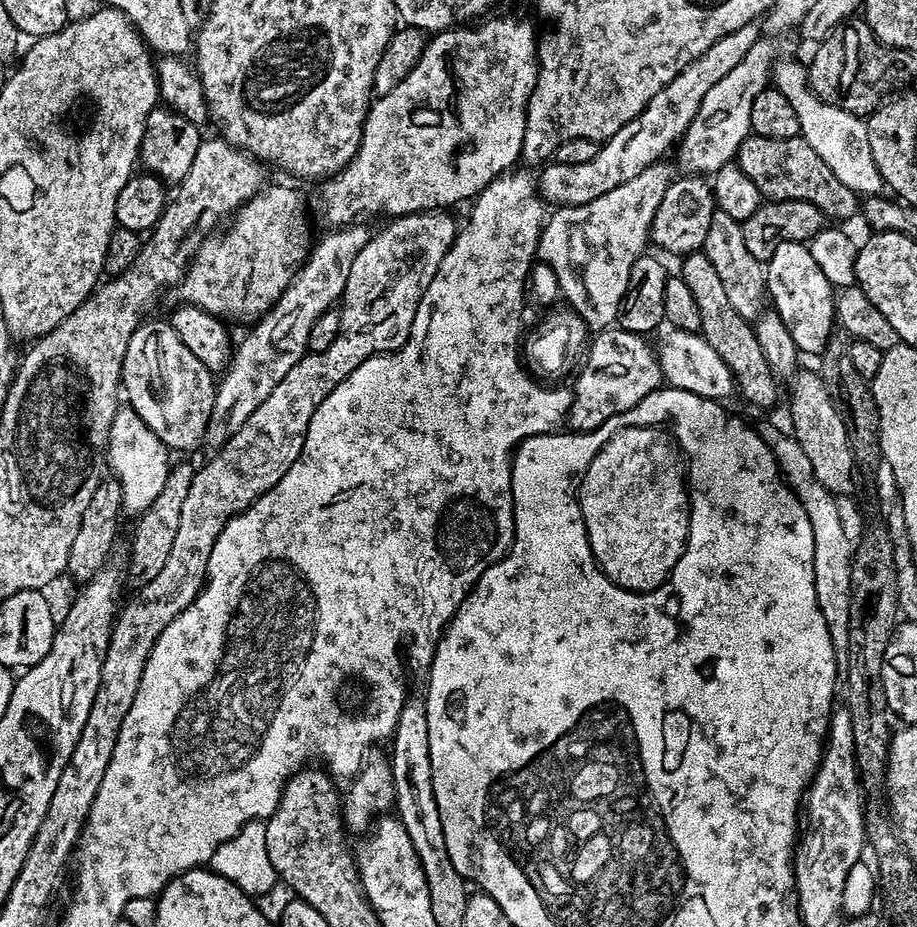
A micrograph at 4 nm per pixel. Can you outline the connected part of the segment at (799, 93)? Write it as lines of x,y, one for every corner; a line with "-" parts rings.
776,60
771,73
771,83
790,101
790,106
798,114
800,135
803,136
814,154
834,170
834,175
842,186
850,186
850,190
864,196
875,196
885,191
886,185
882,174
878,174
878,166
874,166
874,154
870,154
870,134
868,121
863,116
855,116
830,102
822,102
812,93
808,84
808,70
803,63
796,60

